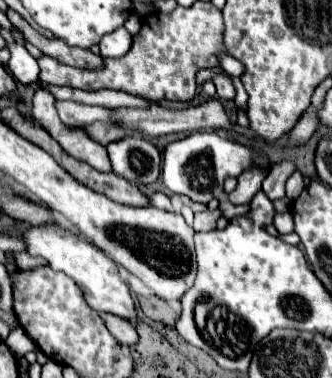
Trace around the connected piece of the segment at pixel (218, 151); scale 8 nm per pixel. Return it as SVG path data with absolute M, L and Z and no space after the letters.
M205 130L165 146L161 178L171 192L189 196L193 202L209 204L211 200L221 198L223 182L231 176L237 178L243 170L249 168L249 164L251 164L251 150L247 146L219 138L213 130L209 132Z

